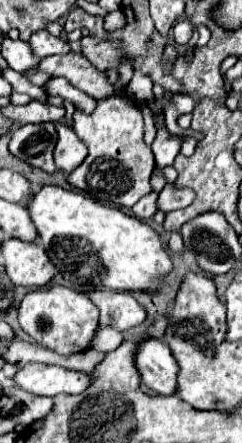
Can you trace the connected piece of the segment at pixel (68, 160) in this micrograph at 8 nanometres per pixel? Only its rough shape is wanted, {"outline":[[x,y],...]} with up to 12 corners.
{"outline":[[56,123],[56,167],[68,175],[86,159],[86,145]]}

